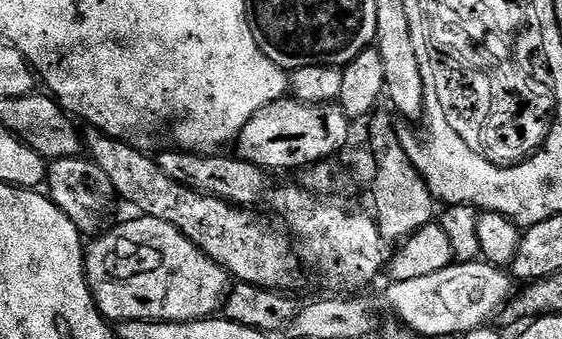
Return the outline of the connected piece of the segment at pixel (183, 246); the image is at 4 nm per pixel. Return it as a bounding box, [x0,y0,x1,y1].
[85,217,227,323]

